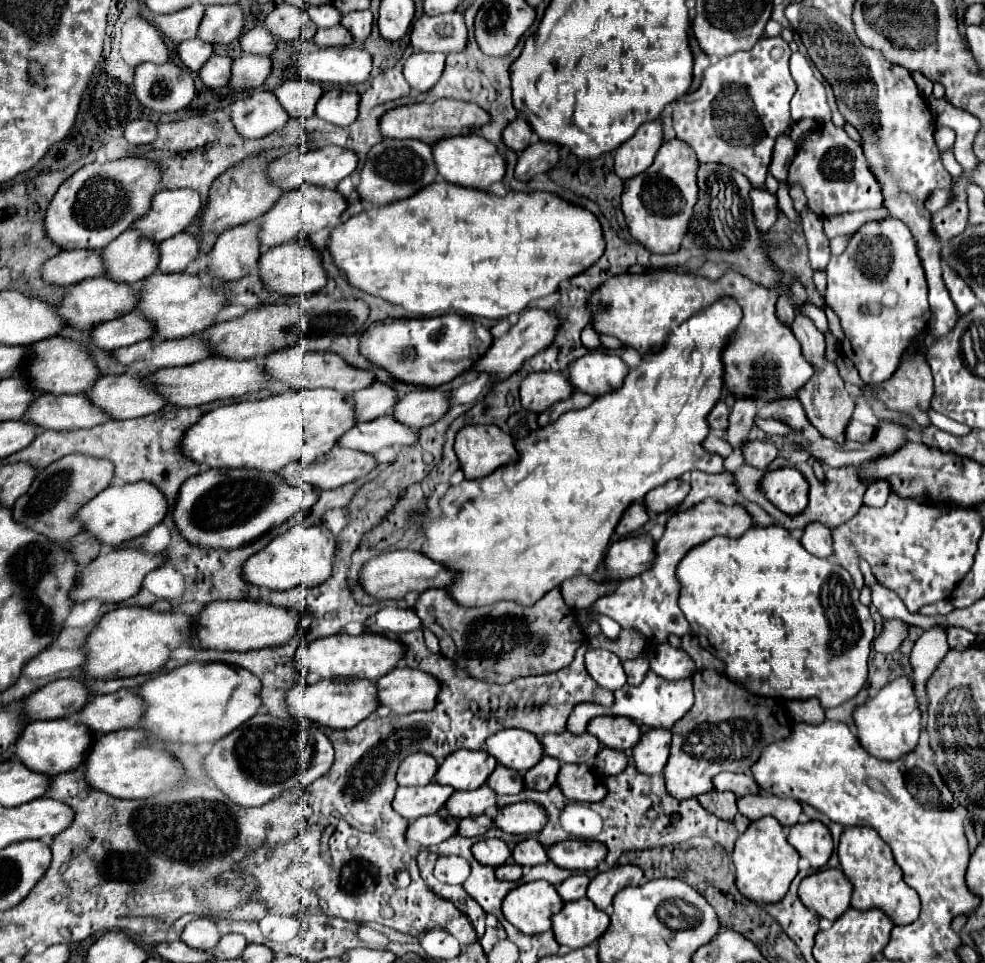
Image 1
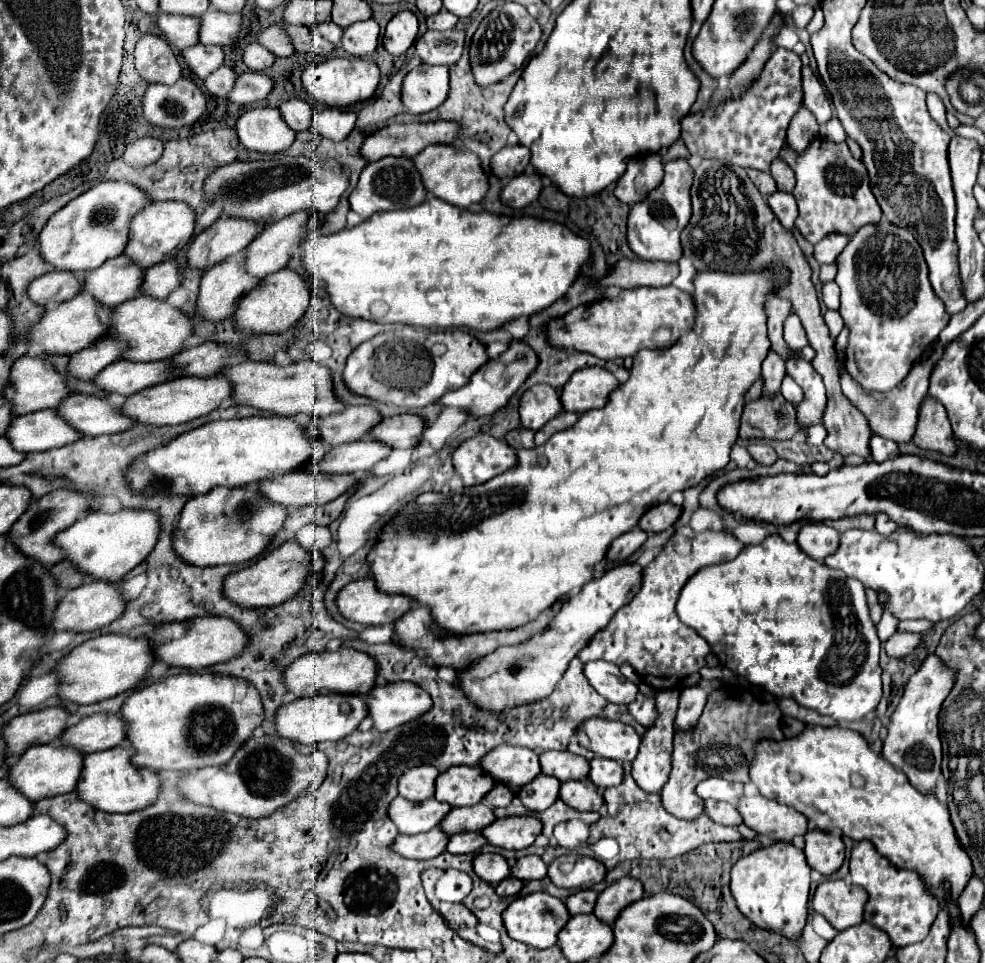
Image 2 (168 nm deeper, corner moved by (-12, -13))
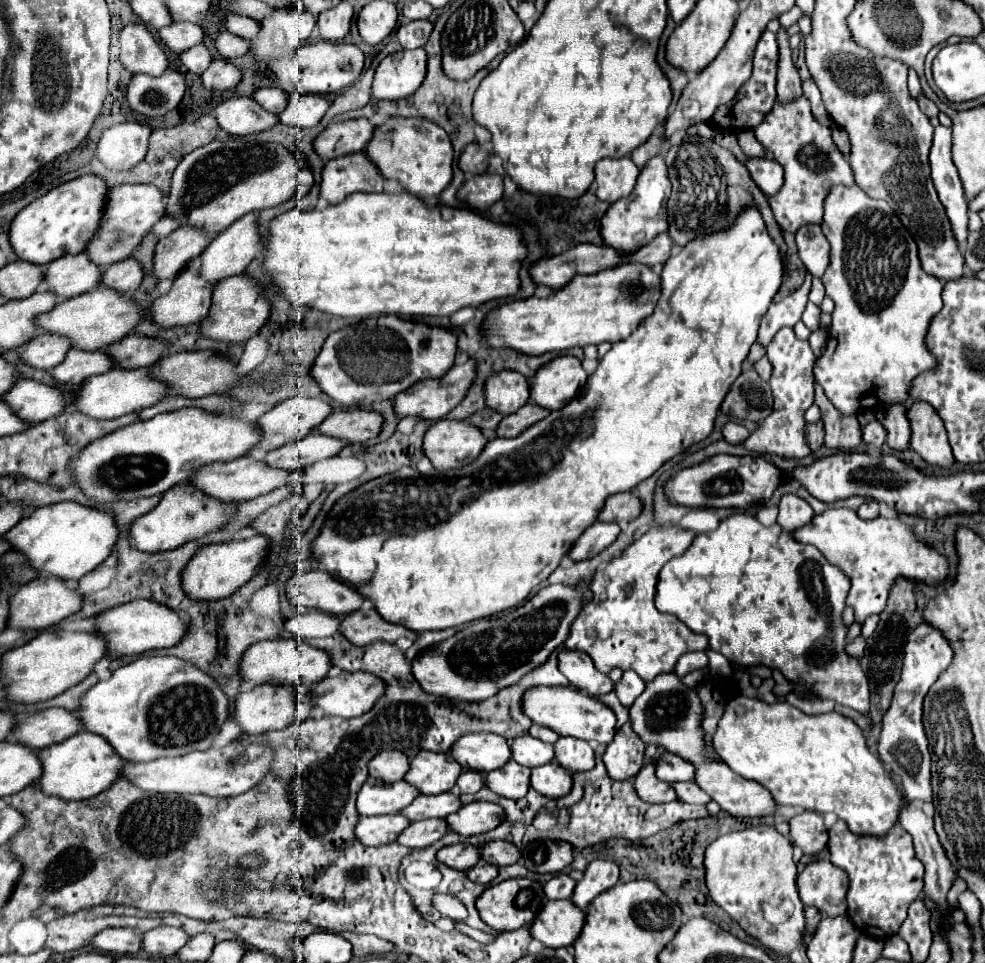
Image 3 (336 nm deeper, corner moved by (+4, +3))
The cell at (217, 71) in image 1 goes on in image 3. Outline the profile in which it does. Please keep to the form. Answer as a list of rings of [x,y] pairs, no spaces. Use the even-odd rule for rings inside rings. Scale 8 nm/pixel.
[[[198,44],[198,46],[182,52],[180,60],[192,74],[202,74],[204,68],[208,68],[208,64],[212,62],[212,56],[204,44]]]

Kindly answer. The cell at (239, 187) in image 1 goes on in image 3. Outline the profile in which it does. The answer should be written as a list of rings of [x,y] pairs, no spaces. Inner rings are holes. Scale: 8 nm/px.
[[[178,228],[166,238],[160,238],[154,254],[154,276],[158,280],[174,278],[194,258],[204,252],[210,236],[200,228]]]

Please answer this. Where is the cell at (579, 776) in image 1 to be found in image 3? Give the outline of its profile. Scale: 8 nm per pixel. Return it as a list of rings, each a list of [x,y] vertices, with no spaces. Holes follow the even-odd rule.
[[[554,762],[532,770],[532,788],[548,798],[562,798],[570,794],[572,784],[572,774]]]

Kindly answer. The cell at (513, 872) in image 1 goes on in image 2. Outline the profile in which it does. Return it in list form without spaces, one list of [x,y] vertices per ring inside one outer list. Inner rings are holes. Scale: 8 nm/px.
[[[506,878],[502,880],[498,886],[496,886],[496,894],[502,896],[502,898],[508,898],[508,896],[516,896],[520,890],[522,890],[524,882],[522,880],[516,880],[516,878]]]

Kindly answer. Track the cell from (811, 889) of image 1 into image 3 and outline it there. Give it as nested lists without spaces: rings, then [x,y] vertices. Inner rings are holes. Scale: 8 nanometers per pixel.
[[[818,860],[808,864],[798,874],[796,886],[800,900],[806,906],[814,906],[828,916],[846,914],[848,876],[830,860]]]

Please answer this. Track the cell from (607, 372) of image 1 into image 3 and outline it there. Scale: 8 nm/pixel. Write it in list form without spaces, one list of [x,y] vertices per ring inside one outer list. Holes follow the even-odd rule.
[[[558,356],[554,360],[550,360],[548,364],[544,364],[536,376],[532,378],[532,394],[530,394],[530,402],[542,404],[548,410],[558,410],[564,408],[576,394],[578,390],[586,384],[588,374],[582,368],[582,362],[576,356]]]

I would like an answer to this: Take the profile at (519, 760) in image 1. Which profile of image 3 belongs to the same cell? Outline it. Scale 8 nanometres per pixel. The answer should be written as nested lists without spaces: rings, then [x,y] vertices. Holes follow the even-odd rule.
[[[468,734],[456,740],[450,754],[466,768],[476,772],[490,772],[502,768],[510,758],[512,750],[502,736],[492,734]]]

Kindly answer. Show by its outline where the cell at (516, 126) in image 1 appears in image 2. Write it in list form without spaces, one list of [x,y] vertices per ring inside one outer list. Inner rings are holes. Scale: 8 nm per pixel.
[[[504,146],[496,156],[490,160],[490,170],[496,174],[500,180],[508,180],[512,176],[518,176],[524,172],[524,168],[530,162],[530,152],[528,148],[516,146]]]

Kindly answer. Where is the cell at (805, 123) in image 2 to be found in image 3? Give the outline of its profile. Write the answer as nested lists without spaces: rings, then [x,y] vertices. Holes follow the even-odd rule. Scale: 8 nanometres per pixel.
[[[780,28],[778,32],[780,44],[780,62],[778,62],[778,98],[782,104],[798,100],[802,96],[802,80],[798,76],[796,66],[792,64],[792,50],[788,46],[786,30]]]

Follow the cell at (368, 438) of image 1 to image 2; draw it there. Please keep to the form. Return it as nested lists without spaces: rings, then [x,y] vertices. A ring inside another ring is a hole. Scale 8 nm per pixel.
[[[362,438],[350,444],[330,448],[324,458],[312,458],[306,464],[310,474],[354,474],[370,470],[376,462],[386,458],[390,448],[386,444],[376,444],[376,440]]]

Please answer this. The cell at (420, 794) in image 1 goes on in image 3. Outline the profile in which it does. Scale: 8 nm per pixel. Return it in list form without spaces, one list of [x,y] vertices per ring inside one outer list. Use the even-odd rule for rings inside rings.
[[[368,778],[358,792],[356,808],[362,816],[382,816],[382,814],[398,814],[420,794],[412,784],[400,780],[396,784],[384,784],[382,780]]]

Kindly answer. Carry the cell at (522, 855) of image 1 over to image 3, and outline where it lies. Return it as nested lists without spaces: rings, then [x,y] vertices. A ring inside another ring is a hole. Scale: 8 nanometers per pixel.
[[[494,840],[494,842],[488,842],[482,848],[482,858],[488,864],[494,864],[498,868],[510,866],[510,864],[516,864],[520,860],[520,848],[516,844],[512,844],[512,842]]]

